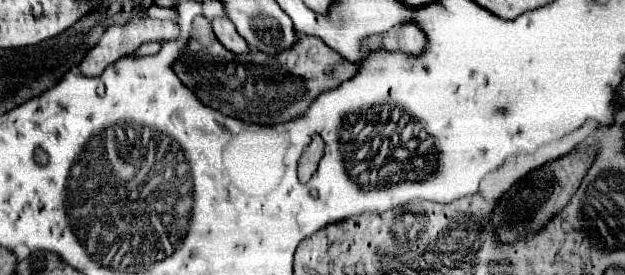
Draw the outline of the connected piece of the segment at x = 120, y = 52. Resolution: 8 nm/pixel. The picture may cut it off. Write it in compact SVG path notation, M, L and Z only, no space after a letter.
M141 16L129 20L123 26L111 26L109 30L105 30L101 42L93 50L89 50L87 56L83 58L83 62L79 66L81 68L81 74L85 74L85 76L99 76L109 64L113 64L121 56L133 54L141 44L145 44L145 42L167 42L167 40L177 38L177 34L179 34L179 26L175 26L173 22L169 22L169 20L141 18Z

